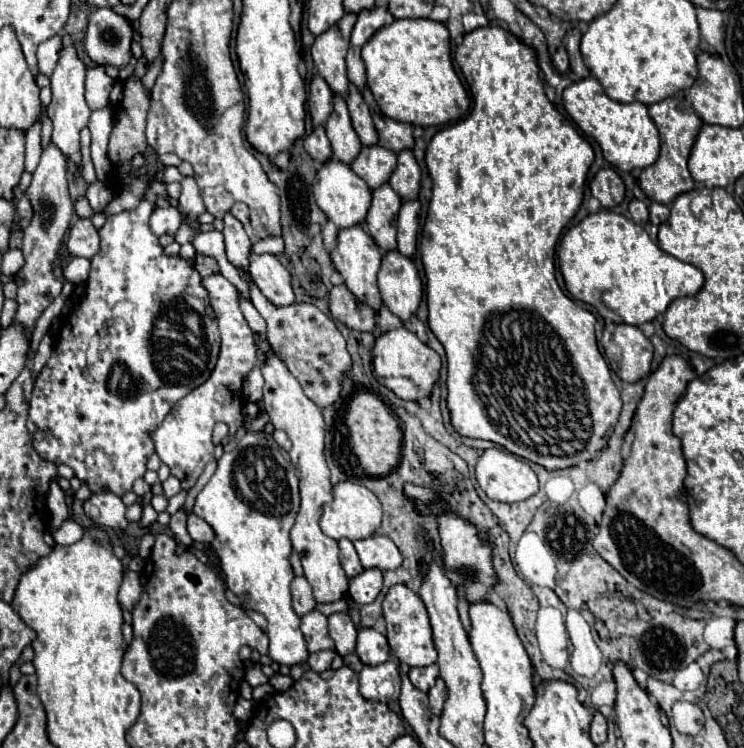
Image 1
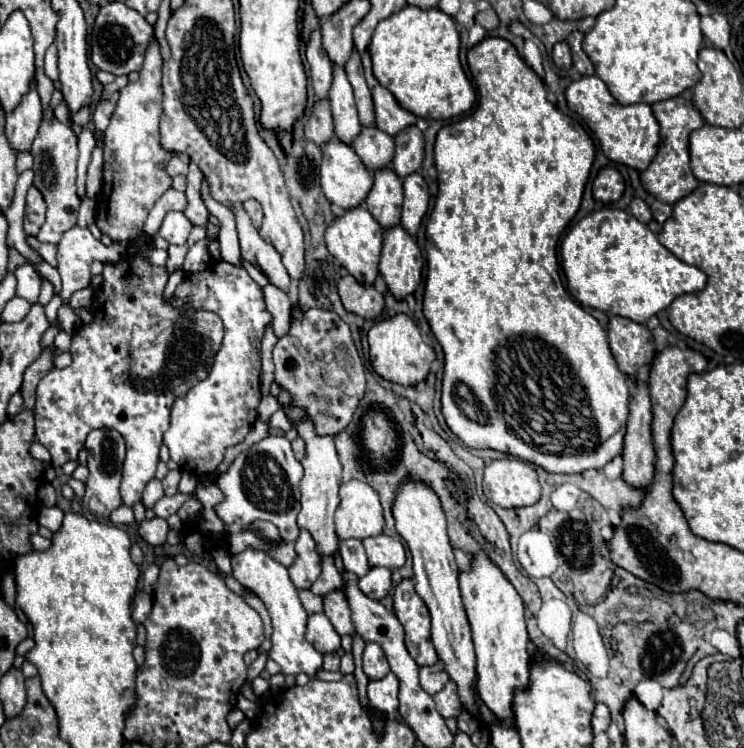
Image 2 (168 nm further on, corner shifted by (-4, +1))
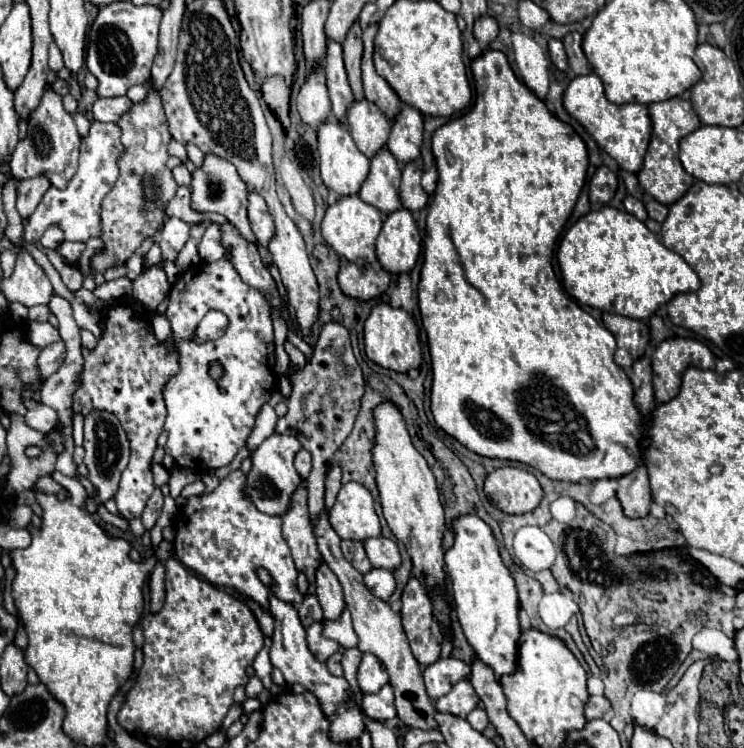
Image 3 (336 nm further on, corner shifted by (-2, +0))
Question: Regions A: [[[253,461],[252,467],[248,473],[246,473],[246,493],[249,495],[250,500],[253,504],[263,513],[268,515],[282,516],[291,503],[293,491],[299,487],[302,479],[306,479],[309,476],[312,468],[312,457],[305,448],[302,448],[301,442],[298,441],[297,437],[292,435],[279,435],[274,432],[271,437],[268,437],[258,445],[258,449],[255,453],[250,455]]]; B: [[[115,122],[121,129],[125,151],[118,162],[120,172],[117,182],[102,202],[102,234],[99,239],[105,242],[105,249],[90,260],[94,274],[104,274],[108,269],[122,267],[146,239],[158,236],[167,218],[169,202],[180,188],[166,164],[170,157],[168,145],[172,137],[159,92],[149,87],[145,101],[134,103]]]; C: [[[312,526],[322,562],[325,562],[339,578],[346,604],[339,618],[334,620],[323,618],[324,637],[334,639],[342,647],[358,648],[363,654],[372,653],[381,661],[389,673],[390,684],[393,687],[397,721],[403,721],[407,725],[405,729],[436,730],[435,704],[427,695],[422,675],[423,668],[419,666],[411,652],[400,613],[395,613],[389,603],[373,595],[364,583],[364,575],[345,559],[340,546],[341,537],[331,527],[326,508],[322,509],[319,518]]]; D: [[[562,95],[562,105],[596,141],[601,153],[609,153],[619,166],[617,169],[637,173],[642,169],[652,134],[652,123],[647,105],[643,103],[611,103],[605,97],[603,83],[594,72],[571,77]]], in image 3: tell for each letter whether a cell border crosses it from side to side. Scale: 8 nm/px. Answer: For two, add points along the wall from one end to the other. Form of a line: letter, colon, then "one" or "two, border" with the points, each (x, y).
A: two, border (302, 448), (293, 458), (294, 468), (302, 478)
B: one
C: two, border (346, 606), (357, 637), (358, 647)
D: one

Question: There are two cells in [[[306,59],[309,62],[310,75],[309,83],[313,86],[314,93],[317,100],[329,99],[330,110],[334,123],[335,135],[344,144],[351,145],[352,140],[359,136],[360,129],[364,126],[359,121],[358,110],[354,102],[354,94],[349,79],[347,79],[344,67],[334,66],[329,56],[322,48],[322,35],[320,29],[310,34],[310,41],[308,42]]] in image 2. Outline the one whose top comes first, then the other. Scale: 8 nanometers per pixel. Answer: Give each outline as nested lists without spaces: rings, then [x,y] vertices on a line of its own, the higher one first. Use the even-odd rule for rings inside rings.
[[[320,29],[310,34],[306,59],[309,62],[309,83],[313,86],[317,100],[328,97],[329,89],[333,84],[333,63],[322,48],[322,35]]]
[[[333,67],[333,84],[328,97],[335,135],[344,144],[351,145],[364,126],[359,121],[354,94],[344,67]]]

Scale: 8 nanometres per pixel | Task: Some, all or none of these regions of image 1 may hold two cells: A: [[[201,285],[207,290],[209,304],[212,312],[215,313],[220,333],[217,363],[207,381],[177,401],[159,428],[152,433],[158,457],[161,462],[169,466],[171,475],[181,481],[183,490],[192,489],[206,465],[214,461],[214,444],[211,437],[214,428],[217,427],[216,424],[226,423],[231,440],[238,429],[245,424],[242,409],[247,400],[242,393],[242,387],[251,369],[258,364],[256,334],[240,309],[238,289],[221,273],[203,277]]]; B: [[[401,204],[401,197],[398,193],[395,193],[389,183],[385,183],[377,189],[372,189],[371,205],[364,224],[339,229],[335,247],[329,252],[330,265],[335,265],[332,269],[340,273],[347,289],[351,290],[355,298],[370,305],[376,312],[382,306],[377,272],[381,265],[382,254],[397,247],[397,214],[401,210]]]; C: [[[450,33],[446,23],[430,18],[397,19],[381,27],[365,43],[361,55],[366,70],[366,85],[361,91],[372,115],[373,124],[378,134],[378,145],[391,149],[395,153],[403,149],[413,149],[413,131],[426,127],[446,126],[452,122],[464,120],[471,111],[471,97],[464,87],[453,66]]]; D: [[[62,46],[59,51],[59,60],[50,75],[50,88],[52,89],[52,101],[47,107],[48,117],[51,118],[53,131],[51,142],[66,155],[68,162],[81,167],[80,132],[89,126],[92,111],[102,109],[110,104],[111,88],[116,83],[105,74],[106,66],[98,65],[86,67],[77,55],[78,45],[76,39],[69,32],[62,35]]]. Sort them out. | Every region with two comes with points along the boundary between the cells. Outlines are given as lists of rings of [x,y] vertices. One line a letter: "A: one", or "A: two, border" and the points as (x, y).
A: one
B: two, border (364, 224), (366, 232), (383, 252)
C: two, border (366, 83), (372, 92), (376, 104), (388, 116), (396, 120), (408, 122), (415, 128)
D: two, border (87, 67), (85, 69), (85, 102), (91, 112)

